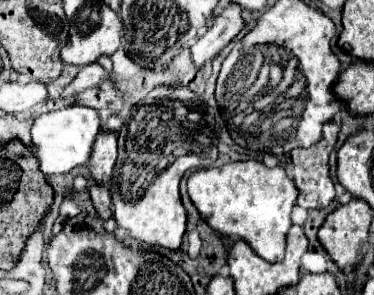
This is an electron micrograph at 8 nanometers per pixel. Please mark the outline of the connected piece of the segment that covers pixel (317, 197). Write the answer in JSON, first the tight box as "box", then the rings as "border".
{"box":[290,122,340,208],"border":[[[334,122],[324,124],[318,144],[290,152],[294,164],[294,184],[298,188],[296,204],[302,208],[326,208],[334,200],[328,156],[334,150],[340,128]]]}

